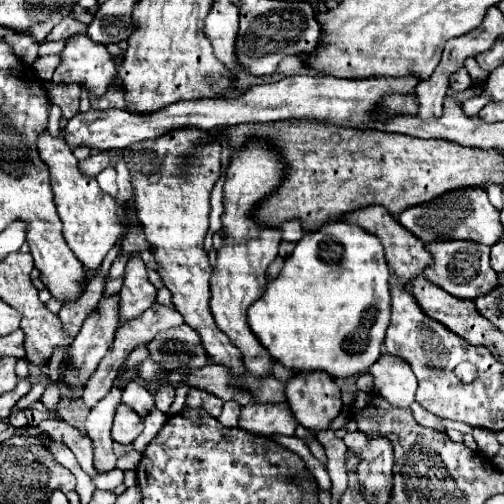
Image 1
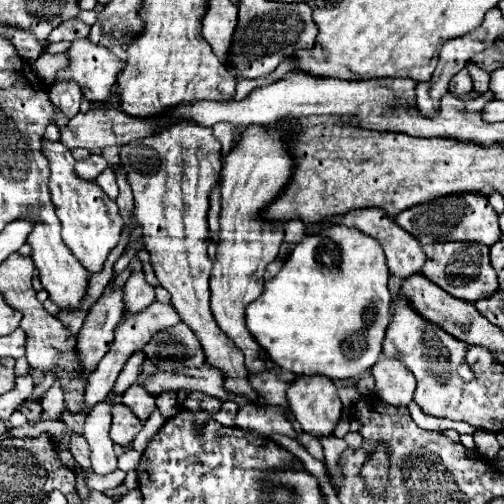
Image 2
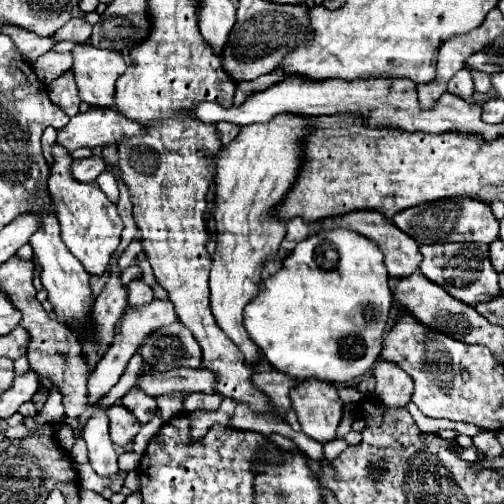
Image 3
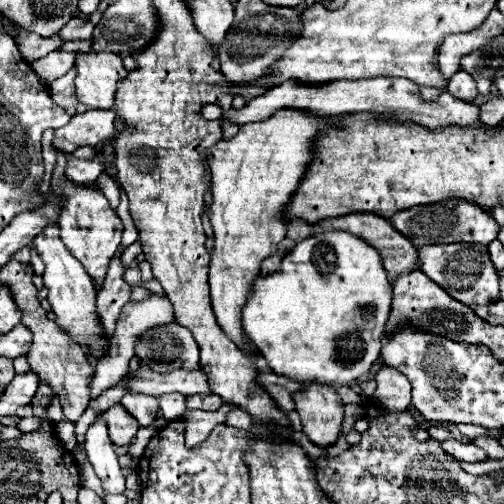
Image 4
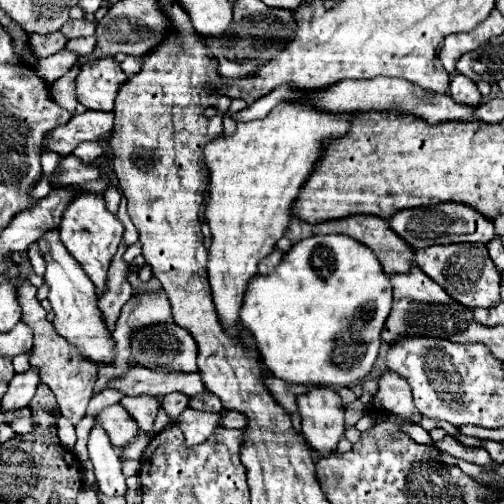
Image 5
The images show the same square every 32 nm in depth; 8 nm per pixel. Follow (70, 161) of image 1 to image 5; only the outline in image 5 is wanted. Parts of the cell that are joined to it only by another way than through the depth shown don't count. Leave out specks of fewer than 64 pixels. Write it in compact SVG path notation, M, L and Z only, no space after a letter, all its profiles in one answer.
M76 192L74 198L68 202L62 222L60 222L60 240L64 242L66 250L82 264L84 272L90 276L90 280L96 286L96 294L100 296L104 292L104 282L106 282L106 272L112 262L112 256L118 250L118 244L124 234L122 222L106 208L104 196L96 196L94 192Z

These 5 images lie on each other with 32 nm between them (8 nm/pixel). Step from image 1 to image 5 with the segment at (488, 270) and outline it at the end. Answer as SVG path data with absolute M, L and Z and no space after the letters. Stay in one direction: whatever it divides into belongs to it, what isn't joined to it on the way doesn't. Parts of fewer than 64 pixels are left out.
M444 244L420 248L416 250L416 266L420 266L426 276L438 282L456 302L466 308L490 308L500 302L500 274L484 244Z

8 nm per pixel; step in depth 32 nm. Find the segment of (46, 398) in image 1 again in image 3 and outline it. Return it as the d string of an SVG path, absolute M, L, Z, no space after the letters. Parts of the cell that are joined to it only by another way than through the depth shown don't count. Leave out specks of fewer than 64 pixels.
M52 387L41 413L37 418L25 418L25 425L28 428L35 428L40 424L59 423L64 416L63 396L56 387Z

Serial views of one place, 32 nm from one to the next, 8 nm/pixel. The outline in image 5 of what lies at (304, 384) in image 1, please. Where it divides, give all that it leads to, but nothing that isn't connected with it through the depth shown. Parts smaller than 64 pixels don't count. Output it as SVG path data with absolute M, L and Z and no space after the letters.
M310 386L306 394L296 396L298 412L302 416L302 434L308 440L308 444L320 452L320 456L330 456L336 450L338 440L344 434L344 404L336 390L328 386Z

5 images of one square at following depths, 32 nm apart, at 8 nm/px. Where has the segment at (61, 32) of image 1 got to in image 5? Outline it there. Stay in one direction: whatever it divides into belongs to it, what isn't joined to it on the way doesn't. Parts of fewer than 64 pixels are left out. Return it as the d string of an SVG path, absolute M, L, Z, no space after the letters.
M68 20L62 26L62 32L64 32L64 36L68 40L72 40L72 38L86 38L86 36L94 34L94 24L88 22L88 20Z

